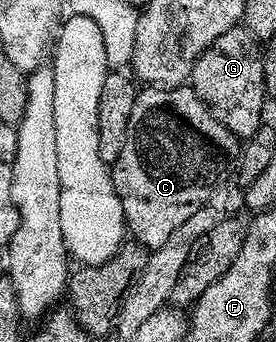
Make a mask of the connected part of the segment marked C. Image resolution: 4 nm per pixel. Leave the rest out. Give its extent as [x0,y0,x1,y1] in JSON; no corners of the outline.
[110,85,240,250]

